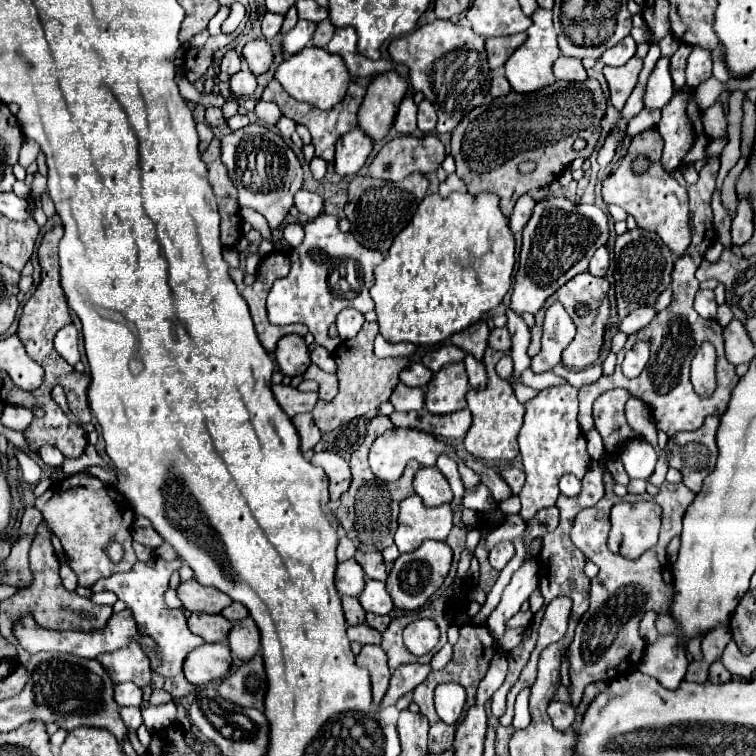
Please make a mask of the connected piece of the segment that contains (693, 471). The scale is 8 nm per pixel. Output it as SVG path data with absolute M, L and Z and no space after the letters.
M720 417L706 419L706 431L682 433L682 447L668 447L668 465L682 473L682 483L698 493L706 475L714 471L718 447L716 447L716 429Z

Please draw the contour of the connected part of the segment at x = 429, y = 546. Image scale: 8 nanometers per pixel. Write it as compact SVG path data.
M424 541L416 551L404 553L394 561L394 567L386 579L386 591L390 593L394 607L404 611L416 611L440 589L452 565L452 549L442 541Z

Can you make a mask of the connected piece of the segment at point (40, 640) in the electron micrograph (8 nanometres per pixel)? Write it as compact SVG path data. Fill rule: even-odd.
M124 609L122 613L114 613L112 619L108 621L108 627L104 631L92 631L92 633L82 633L82 631L50 631L50 629L42 629L32 615L22 615L16 625L12 627L12 633L16 635L18 643L32 655L40 653L40 651L62 651L62 653L72 653L72 655L80 655L86 659L96 659L102 653L112 653L116 649L124 649L130 645L130 641L136 641L144 651L154 651L154 639L148 635L142 635L138 631L138 625L132 617L132 611Z

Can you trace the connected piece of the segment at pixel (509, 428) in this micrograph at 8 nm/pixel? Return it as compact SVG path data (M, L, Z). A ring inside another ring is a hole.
M488 347L486 355L482 359L484 365L486 365L486 371L488 371L488 385L484 389L480 389L480 391L472 389L472 391L466 393L468 409L472 414L472 424L468 429L468 433L466 433L466 437L464 437L464 445L474 457L480 457L480 459L484 460L512 460L518 455L516 435L518 435L518 431L522 427L524 405L516 399L510 381L498 377L496 371L494 371L494 365L506 353L510 355L510 349L502 353L502 351L496 351L492 347Z

